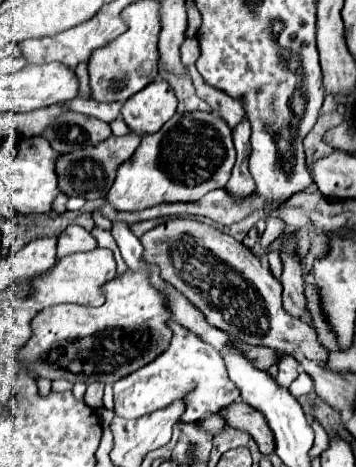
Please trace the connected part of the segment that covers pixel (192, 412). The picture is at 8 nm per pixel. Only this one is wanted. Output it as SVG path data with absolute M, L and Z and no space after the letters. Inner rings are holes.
M170 323L170 327L174 331L170 347L152 363L114 383L114 411L120 417L138 419L142 415L172 405L176 399L182 399L186 403L186 411L182 413L180 423L196 423L206 415L214 415L226 409L240 397L238 387L230 381L226 373L222 355L182 325Z

